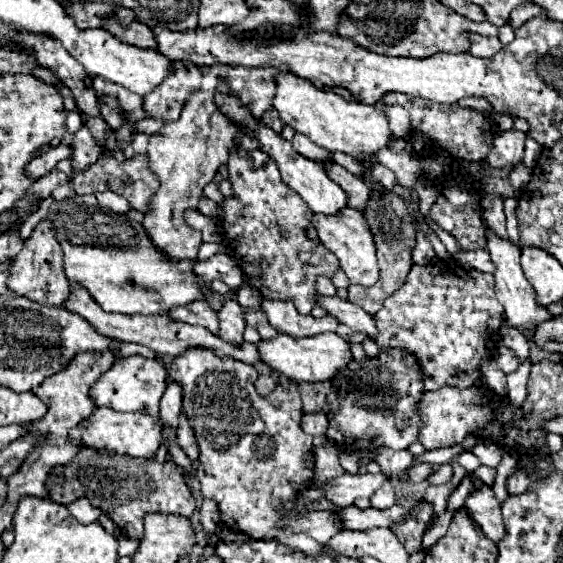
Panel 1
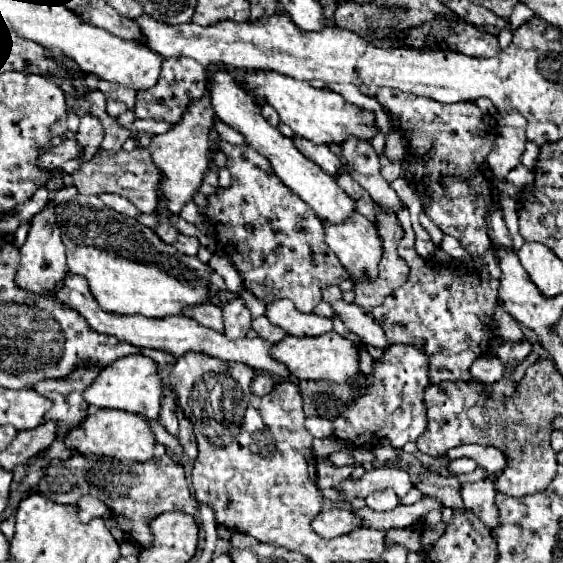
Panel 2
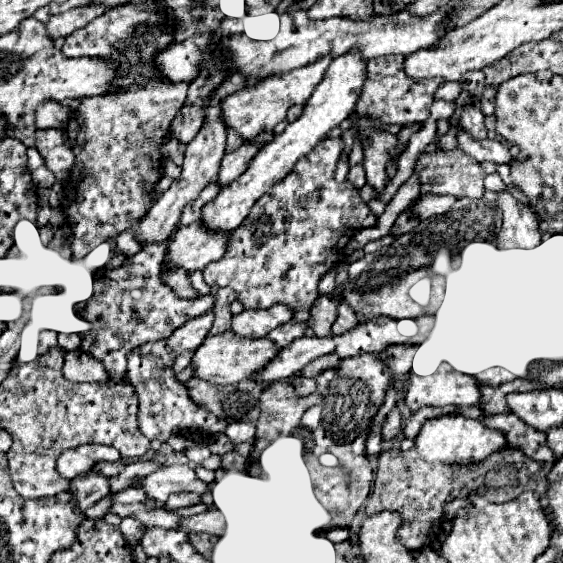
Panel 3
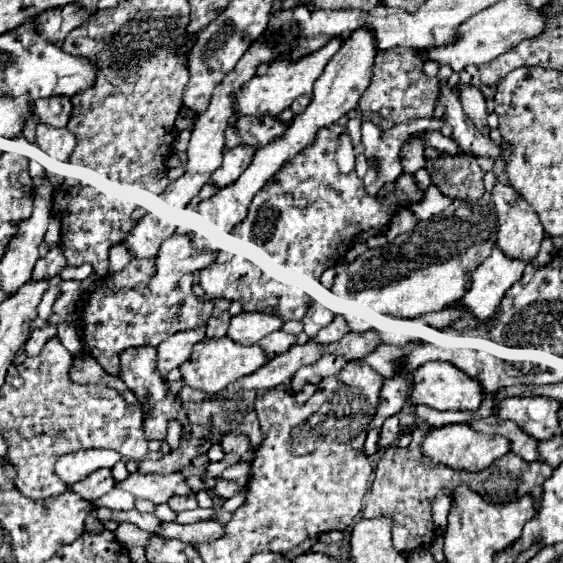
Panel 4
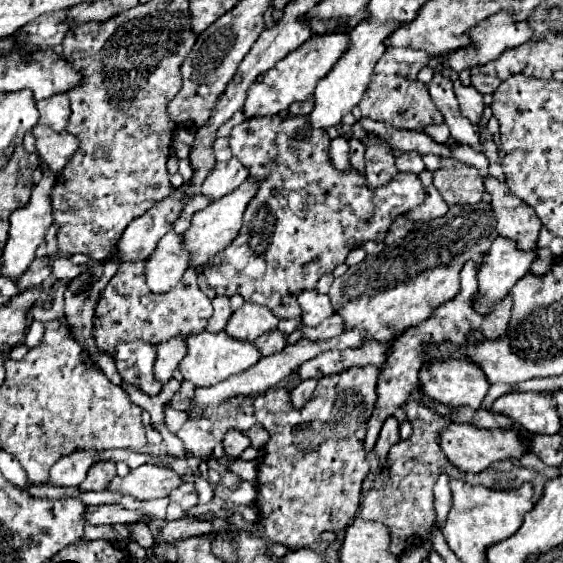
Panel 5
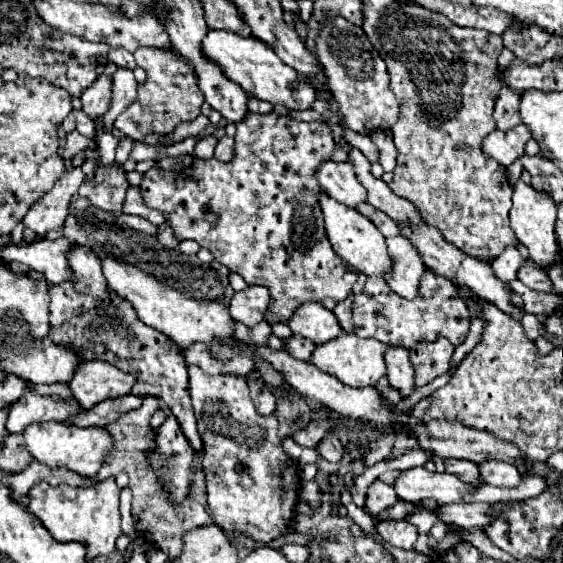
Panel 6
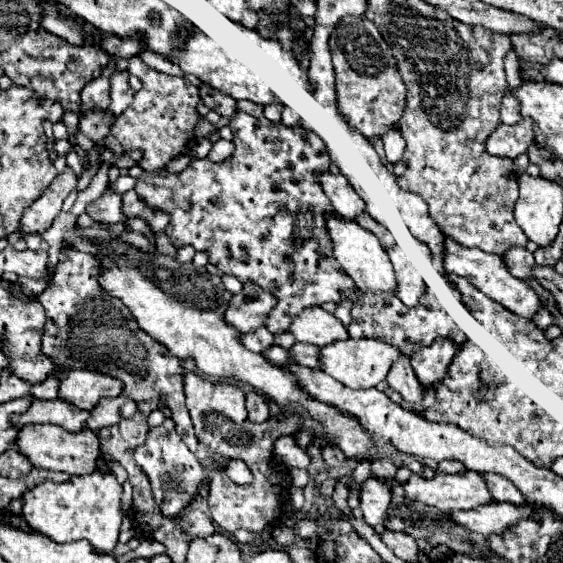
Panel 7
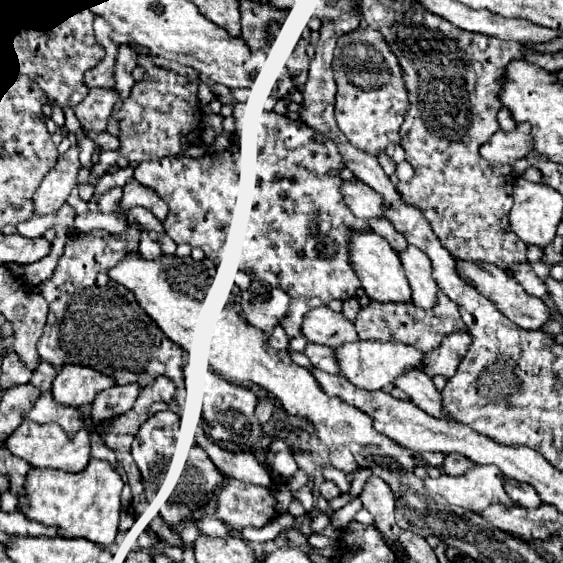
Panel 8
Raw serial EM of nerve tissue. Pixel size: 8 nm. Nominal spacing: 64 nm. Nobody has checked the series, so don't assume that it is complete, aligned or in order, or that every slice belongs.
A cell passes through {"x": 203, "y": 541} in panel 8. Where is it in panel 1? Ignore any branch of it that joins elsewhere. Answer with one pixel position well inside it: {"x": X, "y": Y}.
{"x": 167, "y": 538}

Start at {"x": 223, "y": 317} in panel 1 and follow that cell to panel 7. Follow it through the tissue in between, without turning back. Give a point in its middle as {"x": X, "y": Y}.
{"x": 248, "y": 311}

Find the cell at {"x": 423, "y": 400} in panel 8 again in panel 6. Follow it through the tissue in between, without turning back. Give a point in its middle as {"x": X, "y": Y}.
{"x": 398, "y": 360}

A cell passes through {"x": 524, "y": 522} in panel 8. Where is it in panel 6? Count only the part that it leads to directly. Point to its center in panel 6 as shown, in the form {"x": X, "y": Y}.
{"x": 464, "y": 515}

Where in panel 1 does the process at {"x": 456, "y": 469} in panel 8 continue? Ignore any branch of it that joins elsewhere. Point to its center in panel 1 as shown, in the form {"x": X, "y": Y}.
{"x": 481, "y": 504}

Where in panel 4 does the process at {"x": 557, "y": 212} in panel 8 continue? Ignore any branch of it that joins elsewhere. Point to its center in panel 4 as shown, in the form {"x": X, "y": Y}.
{"x": 17, "y": 264}

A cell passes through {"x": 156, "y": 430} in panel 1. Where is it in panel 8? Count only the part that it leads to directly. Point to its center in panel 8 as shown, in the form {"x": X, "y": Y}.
{"x": 44, "y": 447}

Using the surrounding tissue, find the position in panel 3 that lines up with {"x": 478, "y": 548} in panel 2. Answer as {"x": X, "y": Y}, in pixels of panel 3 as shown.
{"x": 84, "y": 548}

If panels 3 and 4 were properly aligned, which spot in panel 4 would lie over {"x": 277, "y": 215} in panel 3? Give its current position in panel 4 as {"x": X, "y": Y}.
{"x": 279, "y": 209}

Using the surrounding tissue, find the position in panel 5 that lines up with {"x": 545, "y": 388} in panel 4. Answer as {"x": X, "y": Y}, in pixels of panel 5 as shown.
{"x": 547, "y": 383}

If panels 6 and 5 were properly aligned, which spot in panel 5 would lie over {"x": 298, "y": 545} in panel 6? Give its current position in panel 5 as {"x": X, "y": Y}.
{"x": 264, "y": 545}

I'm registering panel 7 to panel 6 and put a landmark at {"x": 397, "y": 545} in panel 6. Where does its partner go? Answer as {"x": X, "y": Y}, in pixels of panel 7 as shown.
{"x": 393, "y": 550}

